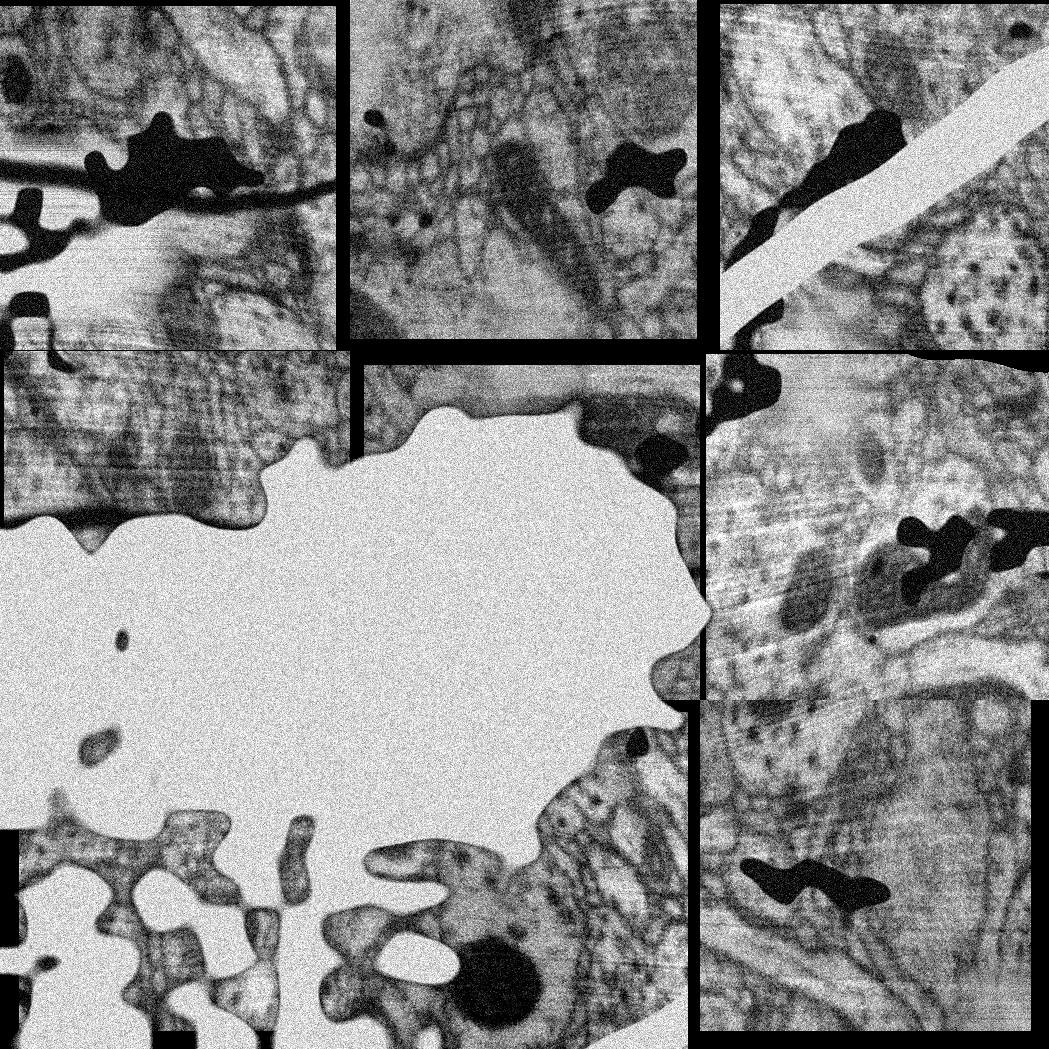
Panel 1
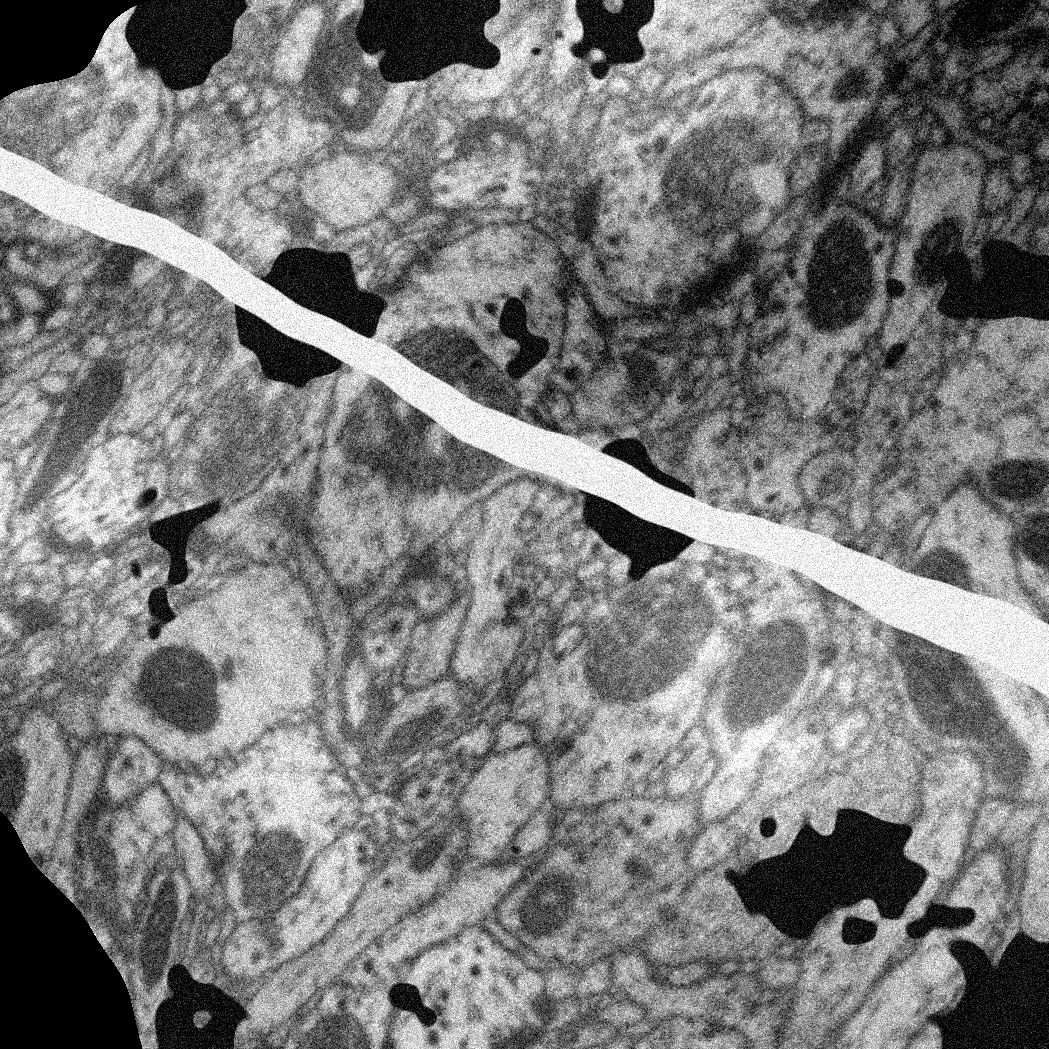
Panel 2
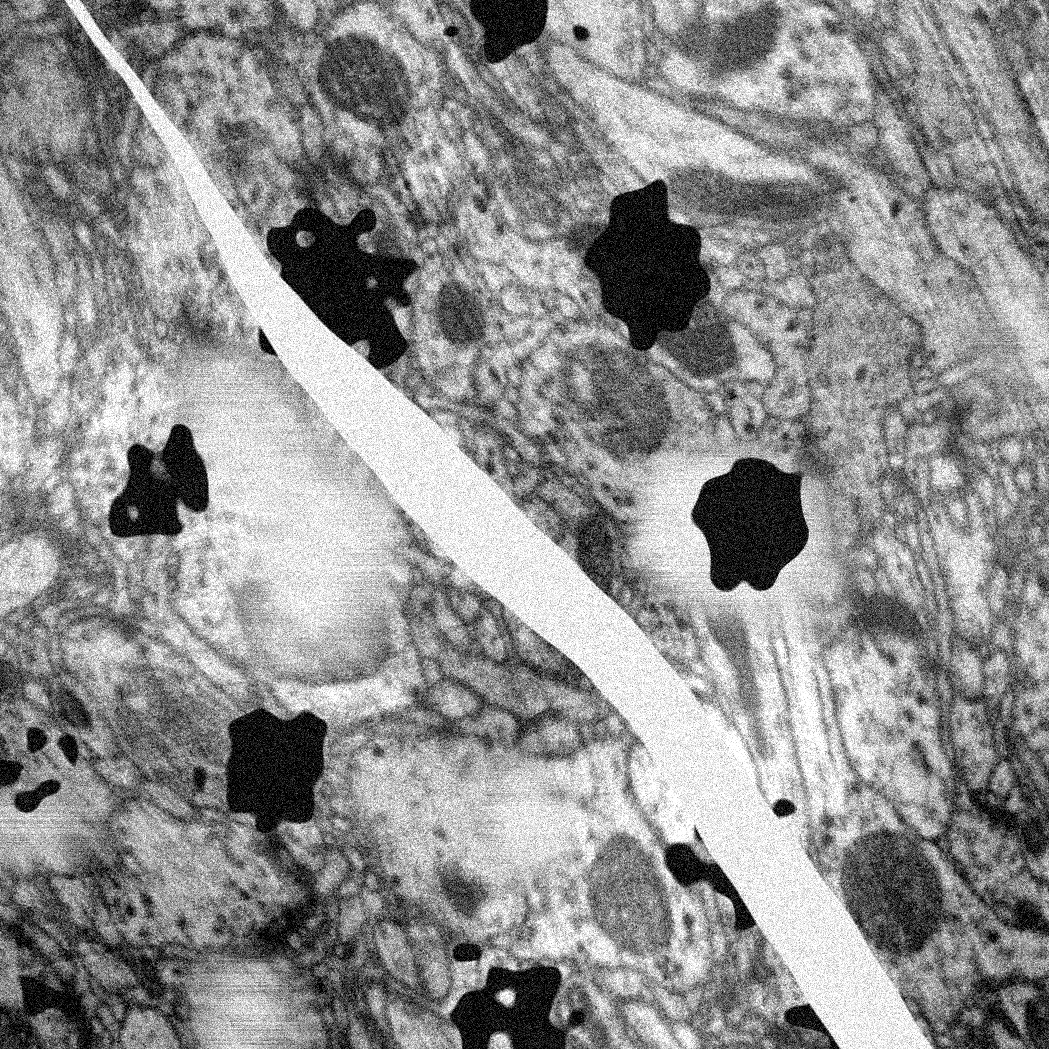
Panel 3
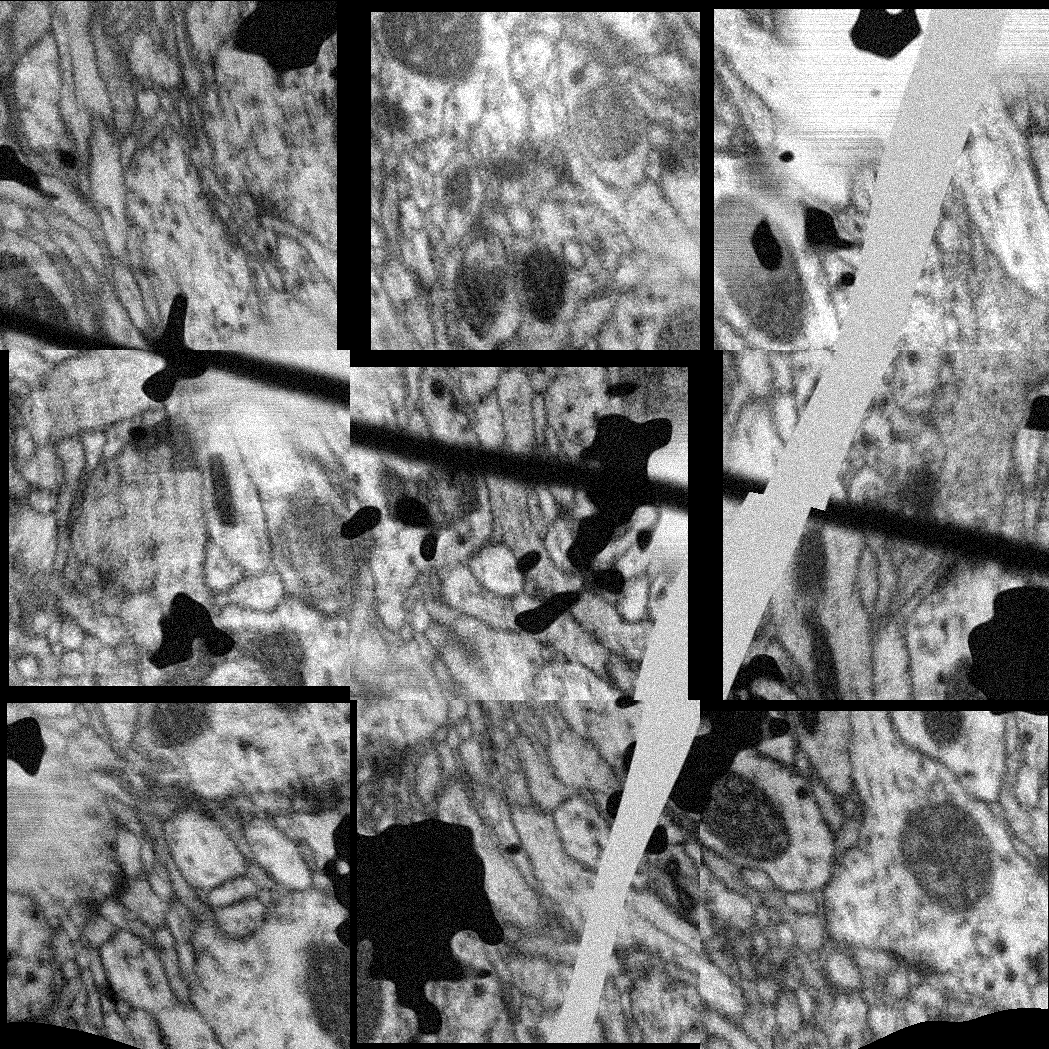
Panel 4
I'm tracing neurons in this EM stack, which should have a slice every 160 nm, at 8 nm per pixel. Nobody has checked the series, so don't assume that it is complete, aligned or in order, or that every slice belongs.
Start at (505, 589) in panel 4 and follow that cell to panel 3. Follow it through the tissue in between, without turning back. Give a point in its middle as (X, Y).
(459, 703)

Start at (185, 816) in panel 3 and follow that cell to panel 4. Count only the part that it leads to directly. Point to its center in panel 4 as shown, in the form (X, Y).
(264, 593)

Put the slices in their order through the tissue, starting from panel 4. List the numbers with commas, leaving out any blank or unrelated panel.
4, 3, 2, 1

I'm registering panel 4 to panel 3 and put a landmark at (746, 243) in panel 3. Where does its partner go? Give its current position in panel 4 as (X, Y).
(837, 188)

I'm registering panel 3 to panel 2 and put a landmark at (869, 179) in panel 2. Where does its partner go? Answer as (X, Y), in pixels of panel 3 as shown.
(320, 17)

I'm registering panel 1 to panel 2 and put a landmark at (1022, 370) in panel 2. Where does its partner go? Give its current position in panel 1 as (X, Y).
(728, 518)

